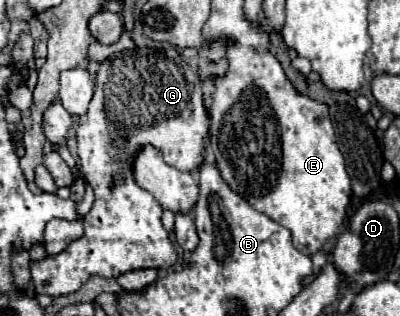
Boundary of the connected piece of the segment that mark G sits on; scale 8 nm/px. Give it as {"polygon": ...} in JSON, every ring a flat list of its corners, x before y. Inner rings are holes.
{"polygon":[[131,49,115,53,97,67,97,87,89,103,89,111,79,117,77,125,77,151,85,181,93,187,95,201,91,211,83,217,83,237,75,239,67,249,57,255,45,257,45,261,31,261,31,283,37,293,59,297,75,293,89,277,119,277,129,271,157,267,167,269,177,261,169,233,163,229,163,209,157,199,141,189,133,177,133,161,141,147,153,145,163,153,167,165,179,171,195,171,205,161,205,149,209,143,209,115,203,107,201,79,193,67,189,67,177,49]]}

